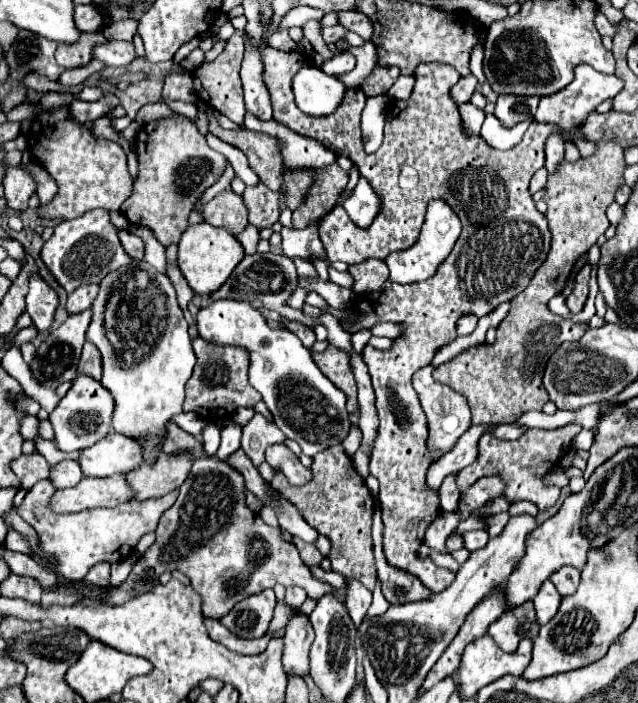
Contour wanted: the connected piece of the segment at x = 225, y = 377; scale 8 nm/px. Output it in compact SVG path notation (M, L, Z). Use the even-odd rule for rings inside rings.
M196 338L194 352L198 362L194 366L192 378L186 382L184 412L196 412L204 420L216 422L216 420L222 420L224 416L232 416L236 406L254 408L254 404L262 400L262 396L248 382L250 352L246 352L246 348L218 346L218 344L204 342L202 338Z

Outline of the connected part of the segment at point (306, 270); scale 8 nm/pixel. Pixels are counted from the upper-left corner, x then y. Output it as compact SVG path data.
M292 258L292 260L300 277L318 277L315 267L310 262L306 262L306 260L302 260L300 258Z

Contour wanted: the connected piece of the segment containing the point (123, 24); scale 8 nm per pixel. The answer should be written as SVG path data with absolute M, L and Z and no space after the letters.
M128 18L128 20L110 24L102 34L106 40L132 40L132 36L136 34L136 28L138 28L138 20Z

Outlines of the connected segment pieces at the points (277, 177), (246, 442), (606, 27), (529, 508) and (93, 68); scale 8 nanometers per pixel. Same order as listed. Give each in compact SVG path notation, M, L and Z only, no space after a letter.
M204 104L204 108L206 108L206 116L210 120L210 132L214 136L218 136L220 140L240 148L248 156L250 168L260 176L260 180L264 184L268 184L268 188L278 190L280 184L282 184L284 162L282 162L276 138L260 134L260 132L246 130L246 128L242 128L242 130L224 130L218 124L218 118L210 110L210 106Z
M254 414L254 418L243 427L241 448L246 456L258 466L264 460L264 452L270 445L283 443L286 436L272 422L268 422L262 414Z
M598 12L594 22L601 35L610 36L612 38L616 35L617 28L609 23L609 20L601 12Z
M520 500L520 502L514 502L510 506L510 516L518 516L522 512L530 512L530 514L538 514L538 506L534 502L528 502L528 500Z
M90 60L88 66L80 66L80 68L72 68L72 70L66 70L60 78L58 78L58 84L64 84L64 86L76 86L80 82L84 82L90 74L94 72L100 72L102 70L102 64L96 62L96 60Z

